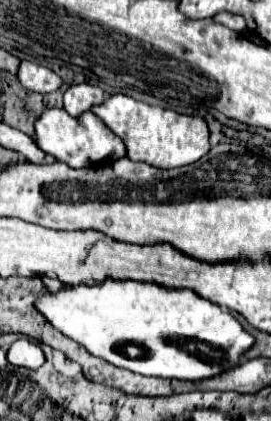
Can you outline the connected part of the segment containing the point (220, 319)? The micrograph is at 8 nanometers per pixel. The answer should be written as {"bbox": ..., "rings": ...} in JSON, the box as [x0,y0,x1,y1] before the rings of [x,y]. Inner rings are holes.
{"bbox":[33,279,255,381],"rings":[[[103,279],[95,285],[63,285],[57,293],[47,291],[33,303],[35,309],[65,337],[83,345],[89,353],[109,361],[111,365],[129,369],[139,375],[201,381],[209,379],[239,363],[239,357],[255,343],[241,323],[223,307],[205,301],[191,289],[171,289],[151,281],[117,281]]]}

